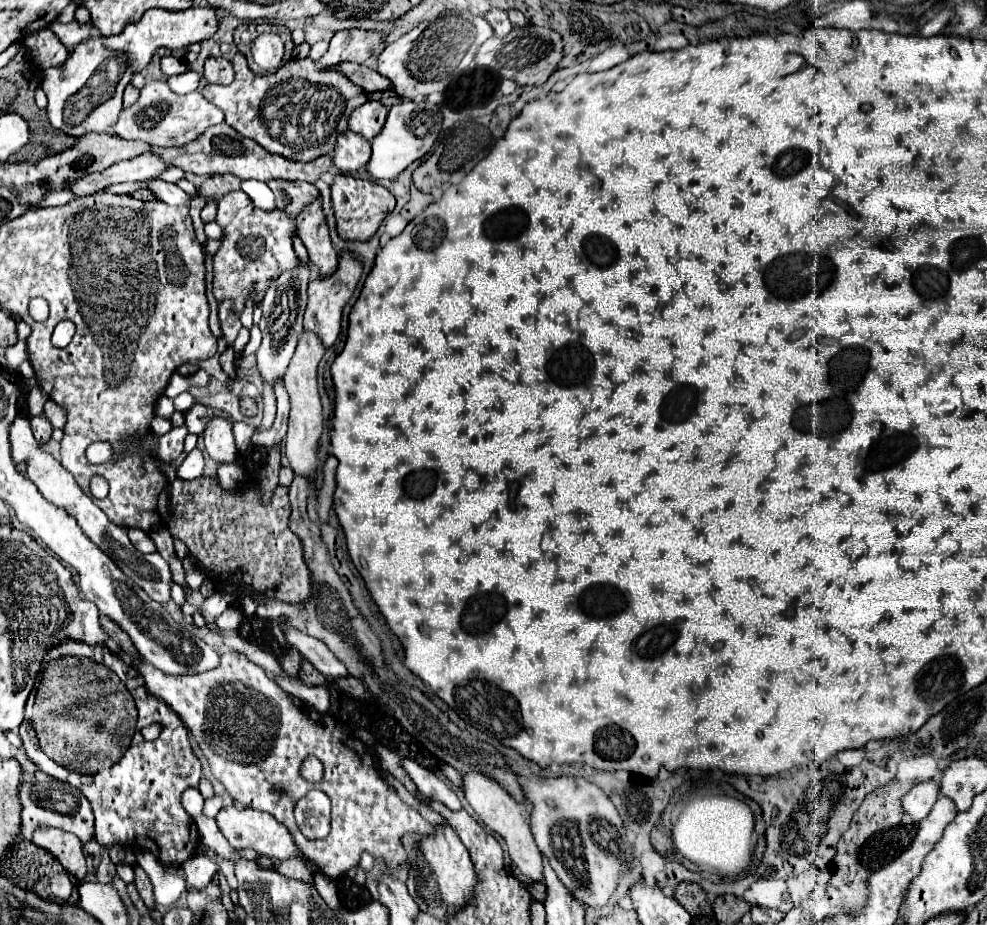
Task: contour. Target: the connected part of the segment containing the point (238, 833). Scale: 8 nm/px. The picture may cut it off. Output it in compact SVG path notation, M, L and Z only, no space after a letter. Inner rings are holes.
M222 808L216 816L218 828L222 832L222 836L238 850L244 848L252 848L262 856L268 858L298 858L298 860L306 860L300 850L294 846L290 832L276 822L274 816L270 816L268 812L260 812L260 810L252 810L252 808L244 808L244 810L236 810L236 808Z

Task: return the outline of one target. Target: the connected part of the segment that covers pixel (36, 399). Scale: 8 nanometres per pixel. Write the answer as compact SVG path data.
M40 388L30 390L30 394L28 394L28 416L40 416L46 400L48 400L48 396L44 396L44 392Z

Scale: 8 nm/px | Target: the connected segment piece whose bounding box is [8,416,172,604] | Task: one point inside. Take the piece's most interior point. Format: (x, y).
(150, 571)

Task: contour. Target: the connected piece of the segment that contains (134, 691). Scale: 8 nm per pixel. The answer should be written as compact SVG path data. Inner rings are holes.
M62 642L60 646L52 648L46 656L84 656L84 658L94 658L96 662L102 662L106 668L118 674L126 688L130 690L136 706L138 706L138 728L132 738L130 748L126 754L110 766L110 770L102 770L98 774L74 774L70 770L62 770L56 762L50 762L46 754L34 754L36 750L32 748L32 754L28 758L46 774L52 774L54 778L60 778L62 782L82 790L86 794L88 802L92 804L94 816L96 816L96 840L98 844L112 846L116 842L124 844L138 844L140 848L148 848L156 860L162 864L180 864L186 858L194 854L194 850L200 844L198 838L198 828L194 826L194 820L190 814L180 804L182 792L190 786L198 786L200 782L200 762L190 750L188 742L188 732L182 722L178 722L178 716L164 706L162 700L156 700L150 696L142 680L134 674L134 670L116 656L108 648L102 646L88 646L82 642ZM150 724L160 724L162 732L154 742L144 740L142 728Z

